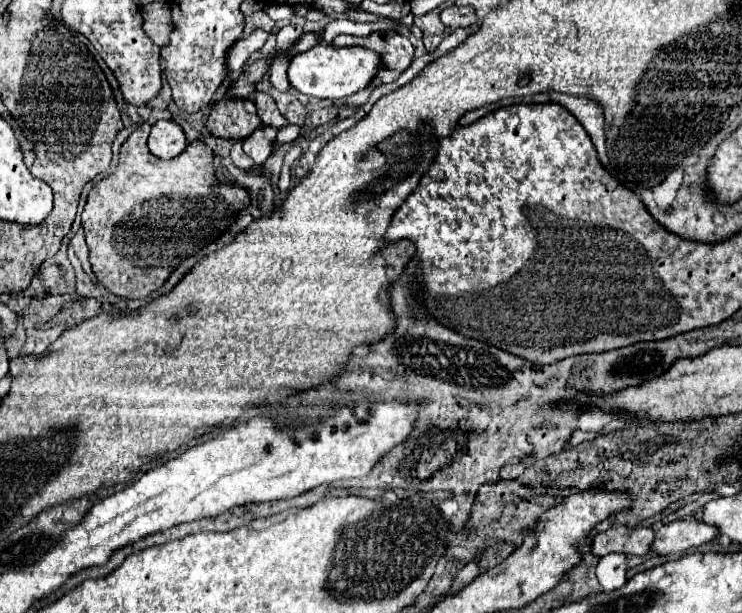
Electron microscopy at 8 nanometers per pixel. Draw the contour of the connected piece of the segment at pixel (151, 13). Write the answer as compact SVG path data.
M152 3L142 9L144 13L144 33L154 41L154 45L164 47L172 31L172 19L168 3Z

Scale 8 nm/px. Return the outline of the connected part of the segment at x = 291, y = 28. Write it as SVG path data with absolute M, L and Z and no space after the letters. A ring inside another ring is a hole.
M286 25L278 31L278 43L276 43L276 49L288 49L288 45L296 45L296 41L304 35L302 27L298 25Z

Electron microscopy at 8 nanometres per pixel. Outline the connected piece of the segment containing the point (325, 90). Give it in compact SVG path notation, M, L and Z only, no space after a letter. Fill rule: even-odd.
M316 45L316 49L308 49L292 57L288 67L290 85L310 97L318 99L346 99L362 89L366 89L382 69L382 57L366 47L334 47L334 45Z

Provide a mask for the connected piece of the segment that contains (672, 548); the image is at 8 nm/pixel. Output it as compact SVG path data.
M696 517L672 521L656 529L656 541L652 545L658 555L674 555L684 553L690 547L700 547L718 537L712 525L704 525L704 521L696 521Z

